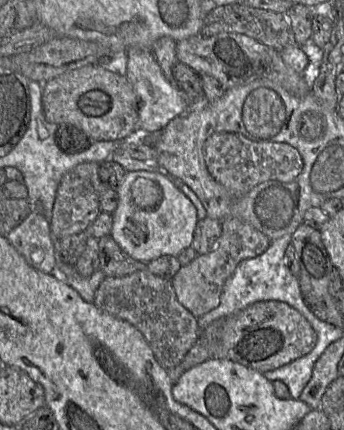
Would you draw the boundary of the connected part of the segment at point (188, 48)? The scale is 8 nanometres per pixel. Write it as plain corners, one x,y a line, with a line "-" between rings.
224,32
211,37
197,34
176,42
176,56
178,62
188,65
199,75
216,78
225,88
268,79
297,97
311,92
304,77
284,63
278,50
243,34

